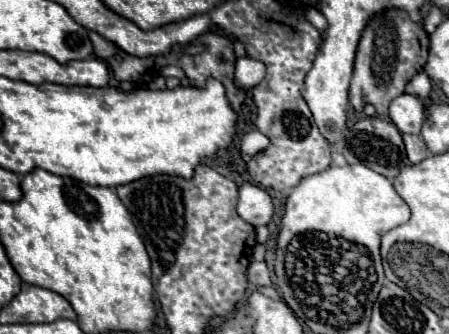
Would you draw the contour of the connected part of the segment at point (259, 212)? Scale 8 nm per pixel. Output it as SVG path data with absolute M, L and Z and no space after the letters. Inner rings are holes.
M246 182L240 188L240 198L238 198L236 210L238 210L238 216L244 222L252 224L254 228L268 224L274 214L272 198L268 196L268 192L262 190L258 184L250 184L250 182Z

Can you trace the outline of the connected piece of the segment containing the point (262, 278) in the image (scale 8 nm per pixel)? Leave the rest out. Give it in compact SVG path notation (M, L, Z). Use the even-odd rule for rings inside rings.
M252 262L248 266L248 280L256 286L270 286L272 280L270 280L270 272L266 268L264 262Z

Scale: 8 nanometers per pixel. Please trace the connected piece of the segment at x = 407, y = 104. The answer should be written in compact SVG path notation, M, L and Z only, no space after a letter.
M398 96L390 104L390 120L402 134L420 134L424 122L424 102L416 96Z

